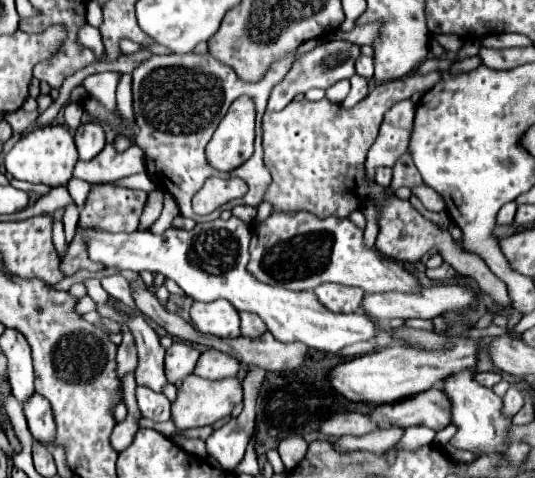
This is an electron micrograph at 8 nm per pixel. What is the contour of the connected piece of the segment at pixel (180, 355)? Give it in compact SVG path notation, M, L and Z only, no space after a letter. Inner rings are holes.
M178 341L166 351L166 377L170 383L182 381L194 373L200 351L192 343Z

